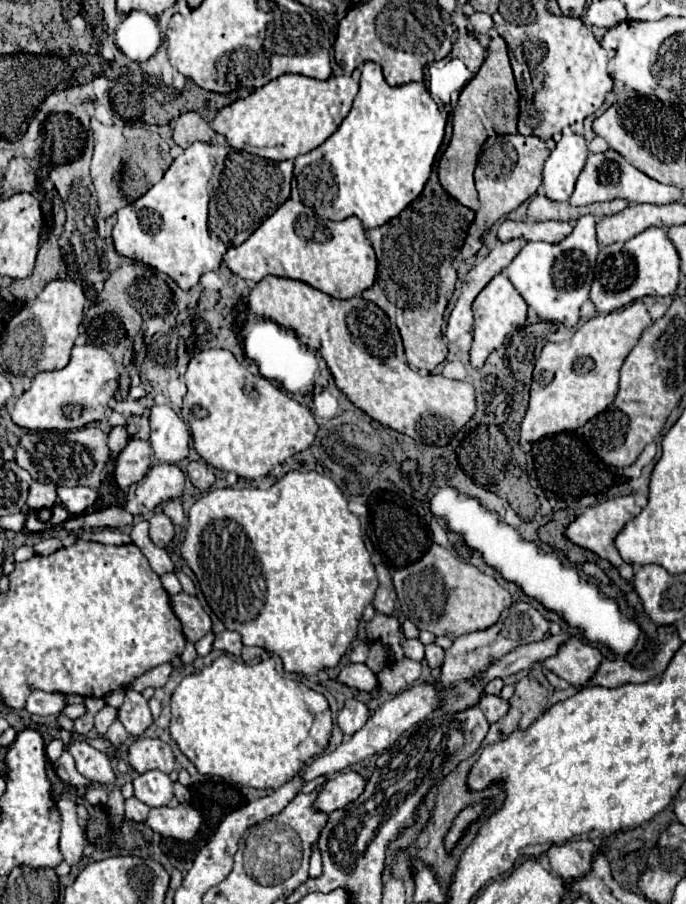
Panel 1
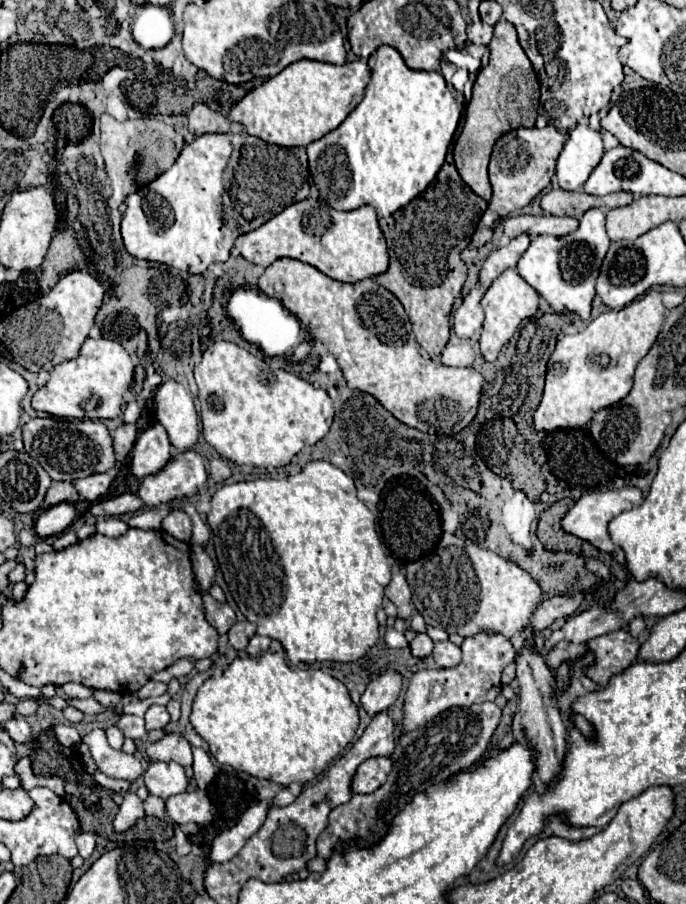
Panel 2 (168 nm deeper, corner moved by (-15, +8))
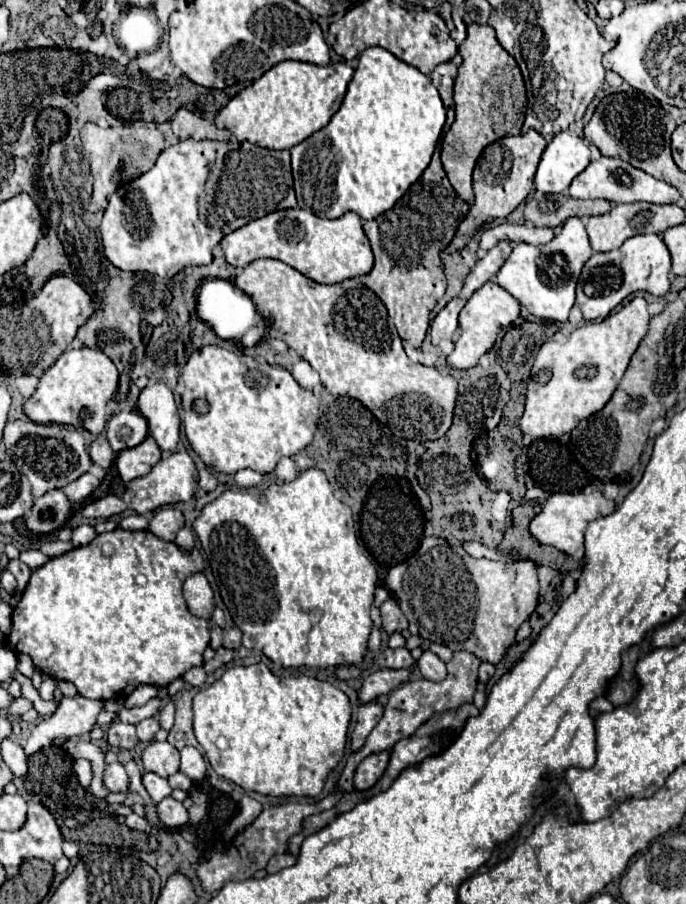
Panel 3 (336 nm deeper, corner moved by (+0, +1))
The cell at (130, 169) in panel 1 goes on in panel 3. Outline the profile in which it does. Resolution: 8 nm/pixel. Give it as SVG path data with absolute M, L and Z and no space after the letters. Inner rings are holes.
M106 107L105 111L107 111L107 119L101 117L99 121L87 122L87 125L83 125L83 129L81 129L83 151L89 153L91 175L93 175L93 195L91 195L91 201L89 201L89 211L103 211L103 209L107 207L107 197L109 197L121 183L133 181L133 179L137 179L139 175L143 175L145 171L149 171L149 169L155 165L159 153L165 149L163 135L161 135L161 131L157 131L155 127L145 127L145 125L139 125L139 123L137 123L137 125L130 125L132 122L125 122L125 127L121 127L124 125L123 121L117 119L117 117L113 117Z

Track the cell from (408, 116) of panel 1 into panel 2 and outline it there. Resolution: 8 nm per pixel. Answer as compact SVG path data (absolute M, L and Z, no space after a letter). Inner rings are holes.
M380 46L362 102L336 130L308 144L310 174L320 196L334 210L370 204L380 216L392 216L436 178L460 114L440 72L410 70L398 50Z

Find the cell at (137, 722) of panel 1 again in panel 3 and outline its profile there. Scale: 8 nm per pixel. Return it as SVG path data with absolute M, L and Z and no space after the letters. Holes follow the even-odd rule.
M155 717L143 719L143 721L137 725L137 737L139 737L141 741L149 743L149 741L155 737L155 733L157 733L159 729L161 729L161 725L159 725L159 721L157 721Z

